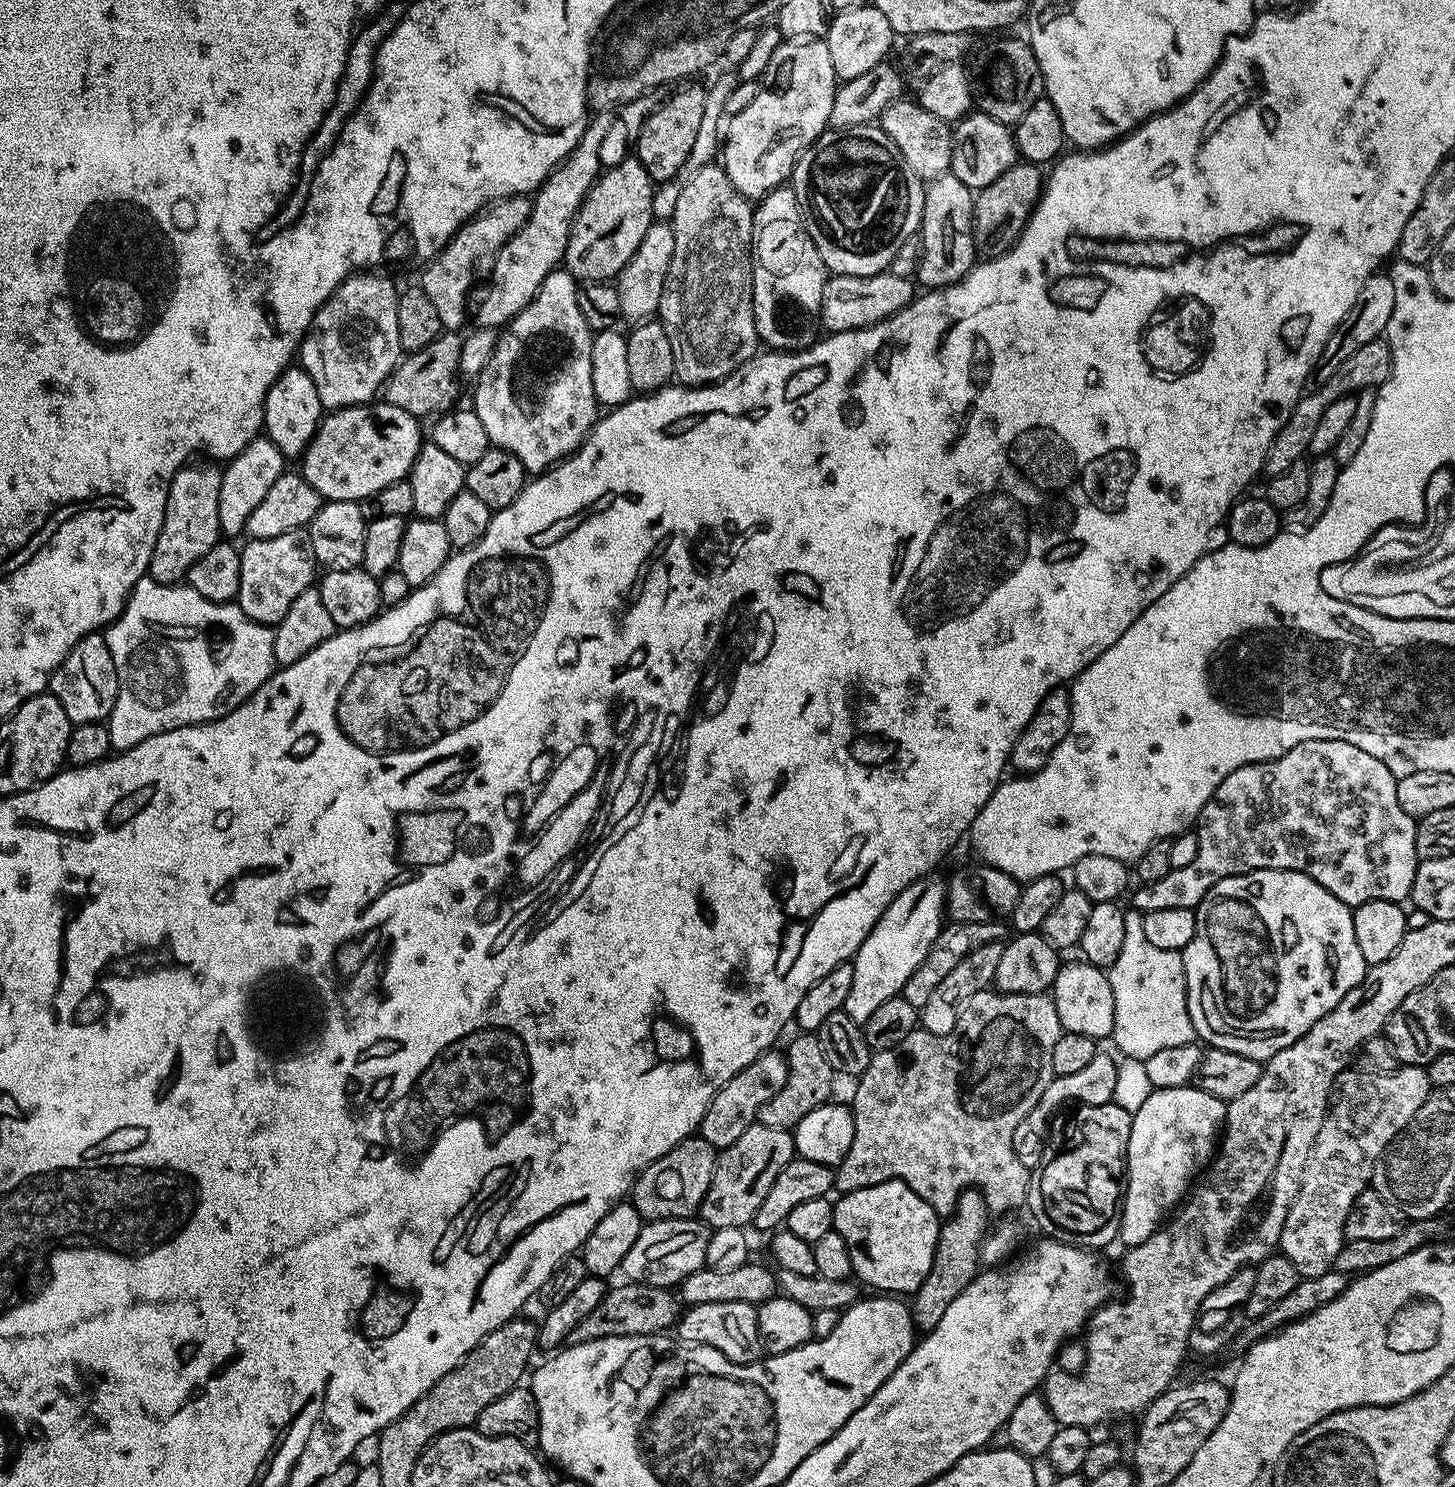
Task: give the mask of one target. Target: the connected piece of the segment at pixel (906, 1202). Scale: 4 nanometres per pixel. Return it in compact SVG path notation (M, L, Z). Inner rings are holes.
M887 1180L874 1186L866 1186L862 1190L846 1192L839 1199L840 1201L837 1199L832 1205L832 1227L838 1234L842 1234L846 1241L846 1250L850 1250L850 1262L855 1279L861 1285L869 1284L872 1290L880 1294L915 1294L922 1282L926 1282L926 1274L930 1274L932 1269L941 1217L901 1180Z

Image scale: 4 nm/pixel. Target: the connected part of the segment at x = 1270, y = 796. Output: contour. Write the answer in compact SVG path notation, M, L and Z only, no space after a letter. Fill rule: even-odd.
M1307 740L1298 742L1289 752L1282 754L1276 760L1264 760L1261 764L1247 764L1230 773L1214 790L1214 794L1206 802L1206 806L1200 811L1200 817L1195 822L1194 831L1198 838L1198 854L1194 854L1194 862L1190 866L1173 868L1166 874L1166 878L1156 880L1153 884L1144 884L1136 893L1133 891L1131 907L1137 912L1149 912L1150 910L1178 910L1179 908L1196 909L1202 902L1202 898L1214 885L1222 882L1222 878L1241 876L1254 870L1290 870L1291 872L1304 872L1314 882L1318 882L1334 898L1338 898L1346 905L1355 906L1365 904L1371 900L1394 900L1404 902L1412 895L1412 883L1416 873L1416 820L1402 806L1398 806L1398 790L1396 789L1396 777L1391 770L1378 758L1366 754L1366 750L1358 750L1358 746L1350 746L1350 742L1341 740Z

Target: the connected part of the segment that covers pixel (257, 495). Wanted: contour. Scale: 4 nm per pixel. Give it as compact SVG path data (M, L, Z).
M261 434L248 443L236 456L227 461L222 472L222 490L218 490L218 522L220 531L225 537L236 538L248 527L250 514L254 512L258 502L266 498L266 490L278 482L278 478L286 471L286 457L274 446L267 435Z

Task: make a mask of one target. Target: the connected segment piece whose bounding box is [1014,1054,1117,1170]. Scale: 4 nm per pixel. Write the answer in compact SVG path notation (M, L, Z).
M1097 1054L1094 1058L1090 1058L1089 1064L1083 1070L1065 1076L1053 1076L1050 1086L1046 1086L1042 1098L1038 1098L1038 1106L1034 1106L1034 1110L1030 1110L1030 1114L1026 1114L1026 1118L1022 1118L1022 1122L1018 1122L1018 1130L1014 1130L1014 1154L1018 1154L1018 1162L1022 1162L1022 1166L1026 1166L1029 1170L1039 1168L1046 1152L1044 1131L1048 1128L1048 1119L1051 1118L1052 1111L1059 1104L1064 1104L1067 1100L1077 1100L1075 1103L1080 1106L1112 1103L1116 1066L1115 1059L1111 1060L1104 1054Z

